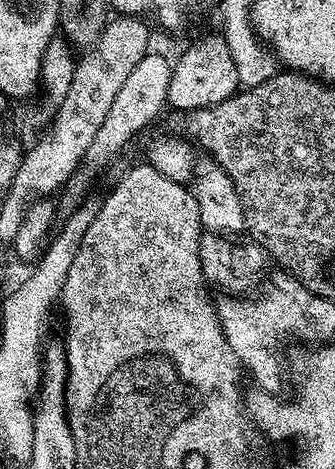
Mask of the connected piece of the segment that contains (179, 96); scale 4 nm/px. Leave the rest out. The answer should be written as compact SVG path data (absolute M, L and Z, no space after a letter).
M211 34L195 42L179 59L174 59L169 80L167 100L175 112L198 110L201 106L215 106L231 98L240 89L233 46L217 35Z

